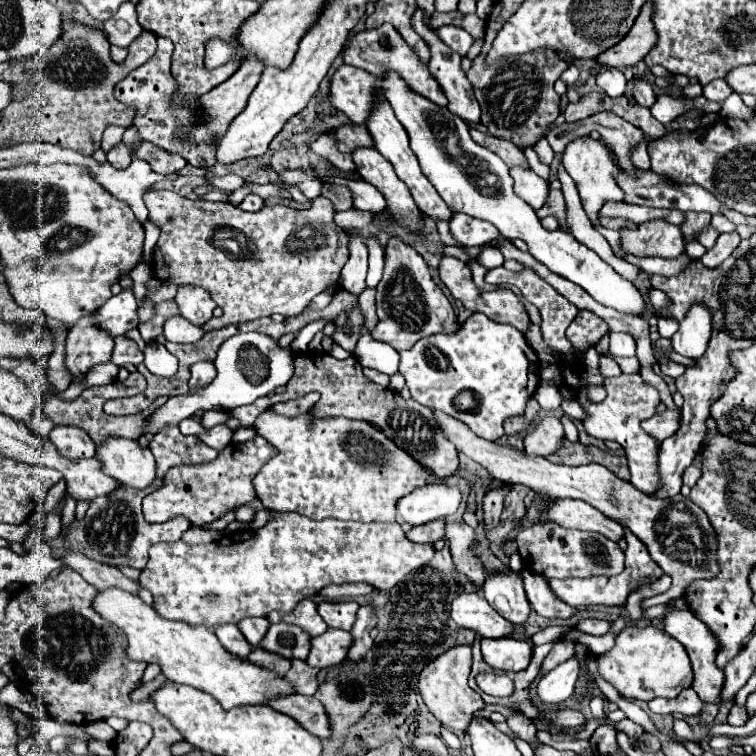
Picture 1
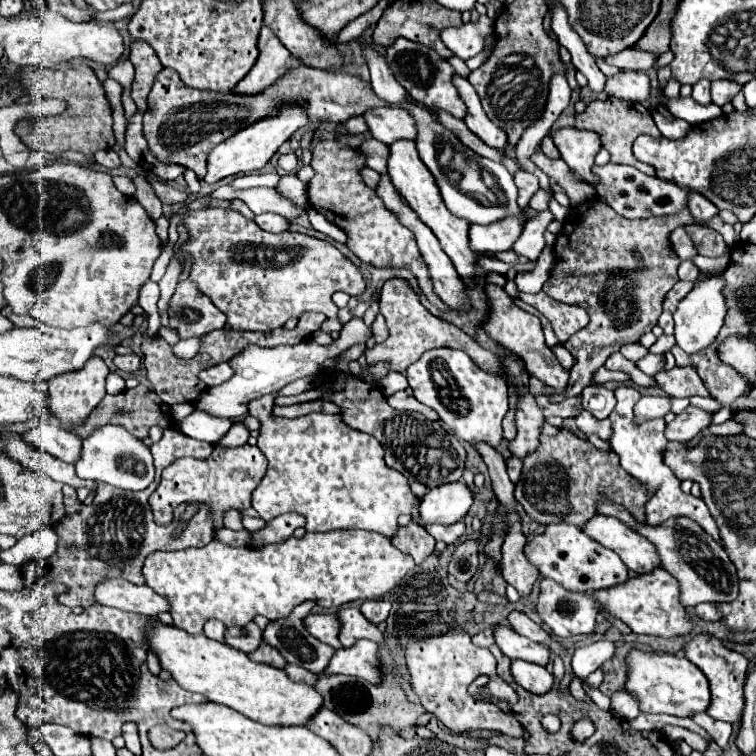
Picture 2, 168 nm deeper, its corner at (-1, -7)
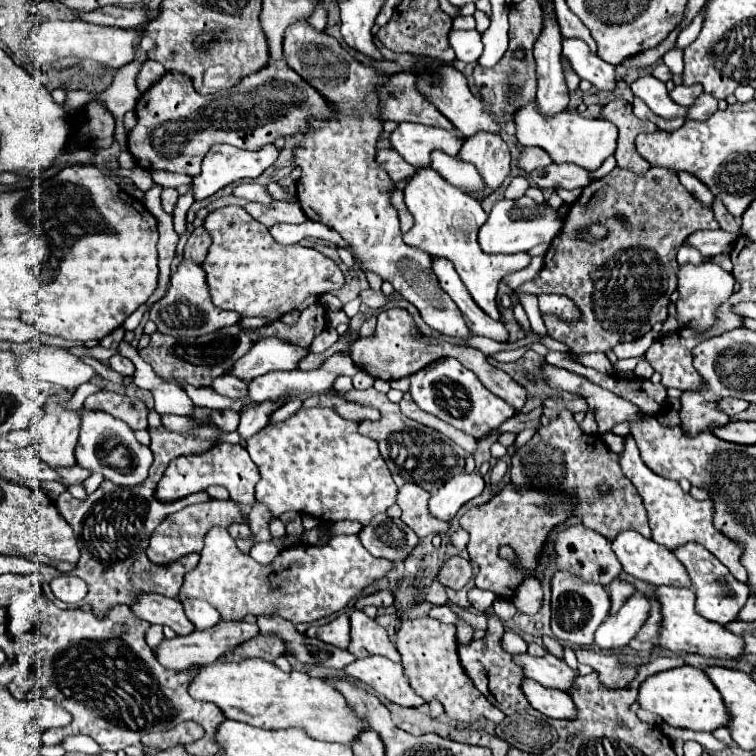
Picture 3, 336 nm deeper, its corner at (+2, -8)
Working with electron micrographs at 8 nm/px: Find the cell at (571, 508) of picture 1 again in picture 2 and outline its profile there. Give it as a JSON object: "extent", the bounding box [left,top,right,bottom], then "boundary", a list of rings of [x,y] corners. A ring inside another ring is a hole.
{"extent":[583,514,659,574],"boundary":[[[597,514],[585,522],[583,532],[599,544],[605,544],[605,548],[617,552],[627,568],[637,574],[651,572],[659,566],[657,554],[653,554],[649,540],[633,532],[629,526],[621,524],[617,518]]]}

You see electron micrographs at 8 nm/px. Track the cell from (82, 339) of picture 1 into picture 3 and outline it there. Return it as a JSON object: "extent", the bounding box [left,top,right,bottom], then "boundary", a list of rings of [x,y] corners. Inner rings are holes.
{"extent":[36,397,80,469],"boundary":[[[56,397],[50,399],[44,419],[36,425],[38,457],[52,469],[76,465],[74,447],[80,433],[80,417],[76,411],[66,409]]]}

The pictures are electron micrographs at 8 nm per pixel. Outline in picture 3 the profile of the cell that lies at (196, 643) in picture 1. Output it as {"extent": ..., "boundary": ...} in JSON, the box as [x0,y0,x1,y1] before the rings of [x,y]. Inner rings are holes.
{"extent":[190,659,370,745],"boundary":[[[218,659],[214,665],[202,665],[190,685],[190,693],[194,699],[216,703],[228,719],[262,729],[302,727],[310,737],[328,743],[352,745],[362,731],[370,729],[368,721],[356,715],[334,685],[300,671],[284,673],[274,663],[262,659],[246,659],[240,663]]]}

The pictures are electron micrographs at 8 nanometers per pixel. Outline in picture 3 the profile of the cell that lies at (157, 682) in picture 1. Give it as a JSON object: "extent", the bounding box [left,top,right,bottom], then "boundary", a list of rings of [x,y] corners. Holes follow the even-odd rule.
{"extent":[156,621,258,669],"boundary":[[[220,621],[218,625],[214,625],[210,629],[194,631],[192,635],[186,635],[186,637],[164,639],[156,647],[156,655],[158,655],[158,661],[162,661],[162,665],[166,669],[188,669],[190,665],[214,663],[218,657],[222,657],[222,653],[226,653],[228,649],[232,649],[232,647],[240,645],[242,641],[248,641],[256,635],[258,635],[258,625],[254,625],[254,623],[250,625],[244,621]]]}

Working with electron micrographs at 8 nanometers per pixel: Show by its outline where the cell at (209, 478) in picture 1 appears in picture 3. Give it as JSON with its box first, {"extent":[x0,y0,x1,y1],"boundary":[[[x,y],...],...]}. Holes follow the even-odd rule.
{"extent":[156,443,258,505],"boundary":[[[218,443],[214,445],[210,451],[200,453],[200,455],[184,455],[178,457],[174,461],[170,461],[164,477],[158,483],[156,489],[156,497],[160,501],[176,501],[182,499],[190,493],[198,493],[198,491],[206,491],[210,485],[222,485],[228,489],[230,499],[242,505],[254,505],[254,487],[258,483],[258,467],[254,465],[254,461],[250,461],[250,455],[246,453],[246,449],[242,445],[230,445],[230,443]]]}

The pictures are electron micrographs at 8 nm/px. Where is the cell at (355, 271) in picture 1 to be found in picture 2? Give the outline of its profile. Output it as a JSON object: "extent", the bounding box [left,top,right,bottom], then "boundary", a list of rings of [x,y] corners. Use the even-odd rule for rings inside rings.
{"extent":[195,316,373,420],"boundary":[[[353,316],[349,322],[343,324],[339,338],[333,340],[329,346],[319,346],[313,340],[299,342],[297,346],[277,346],[277,348],[261,348],[257,344],[247,344],[239,354],[235,354],[229,360],[229,366],[233,368],[235,374],[229,380],[225,380],[223,384],[203,390],[195,402],[195,408],[207,412],[209,416],[237,420],[249,412],[249,402],[253,398],[259,398],[265,394],[277,394],[283,386],[287,386],[299,378],[315,376],[321,370],[325,360],[343,354],[353,344],[365,344],[371,336],[373,336],[371,328],[365,324],[365,320]]]}

